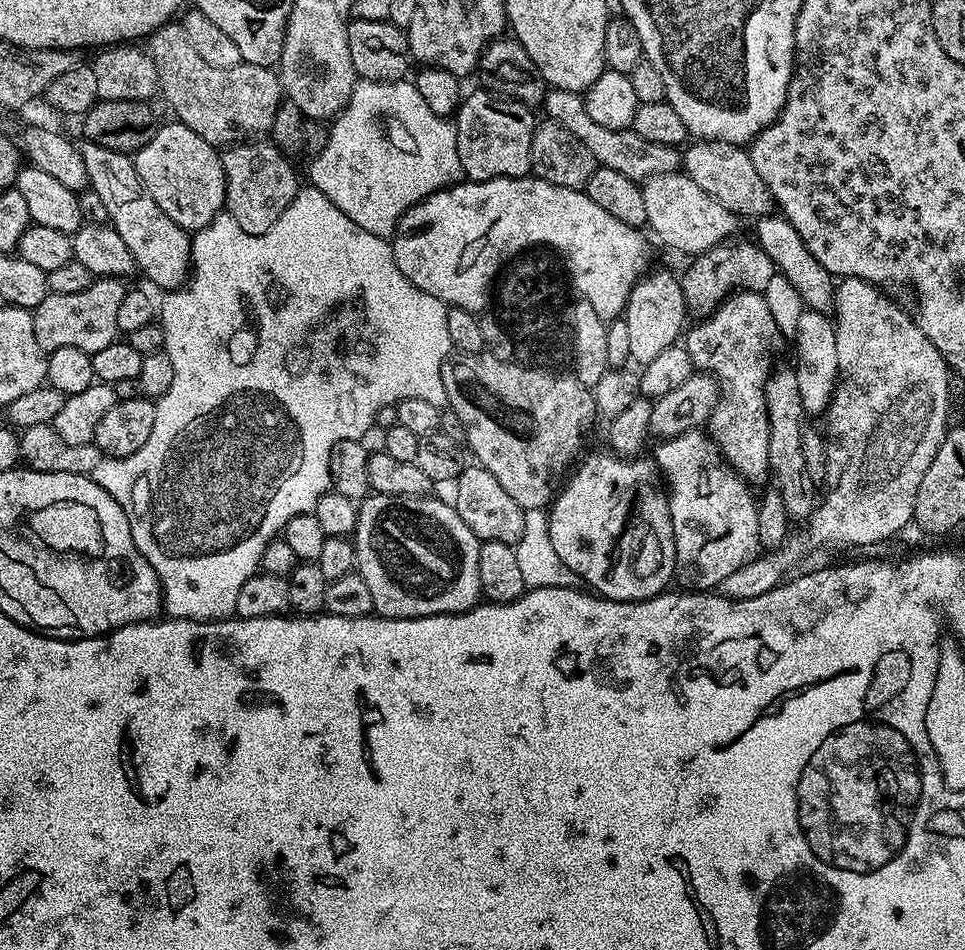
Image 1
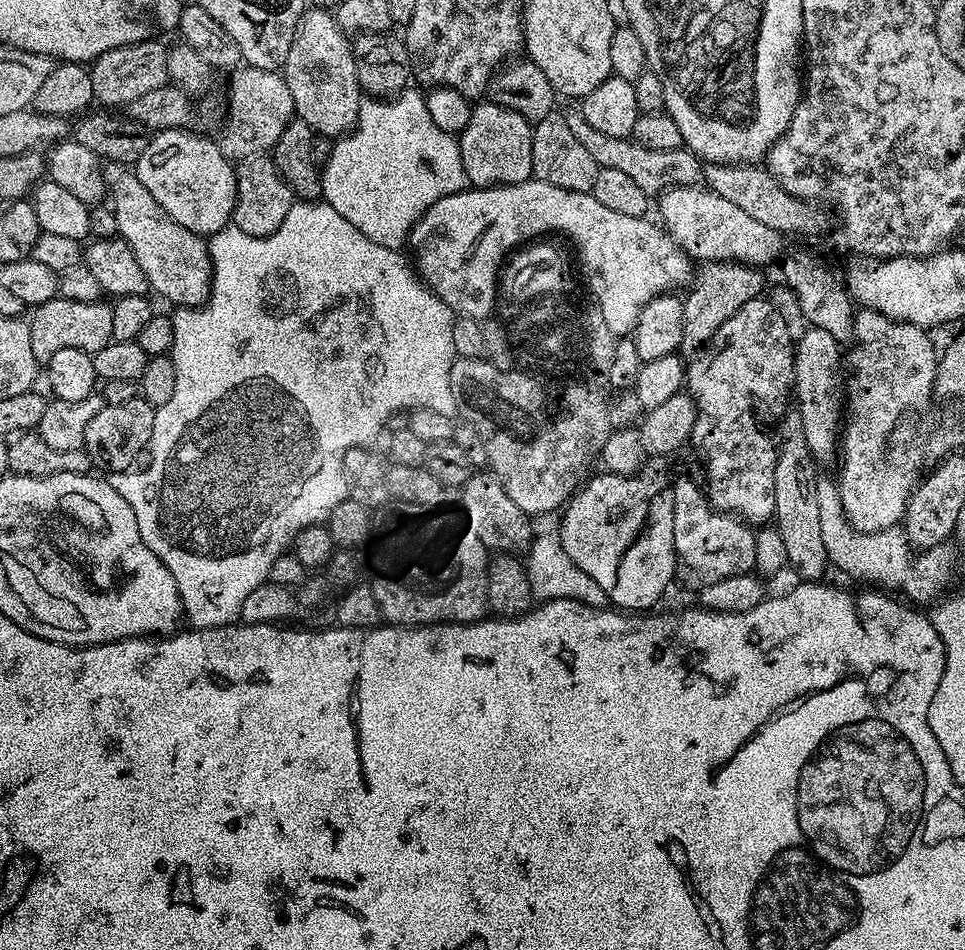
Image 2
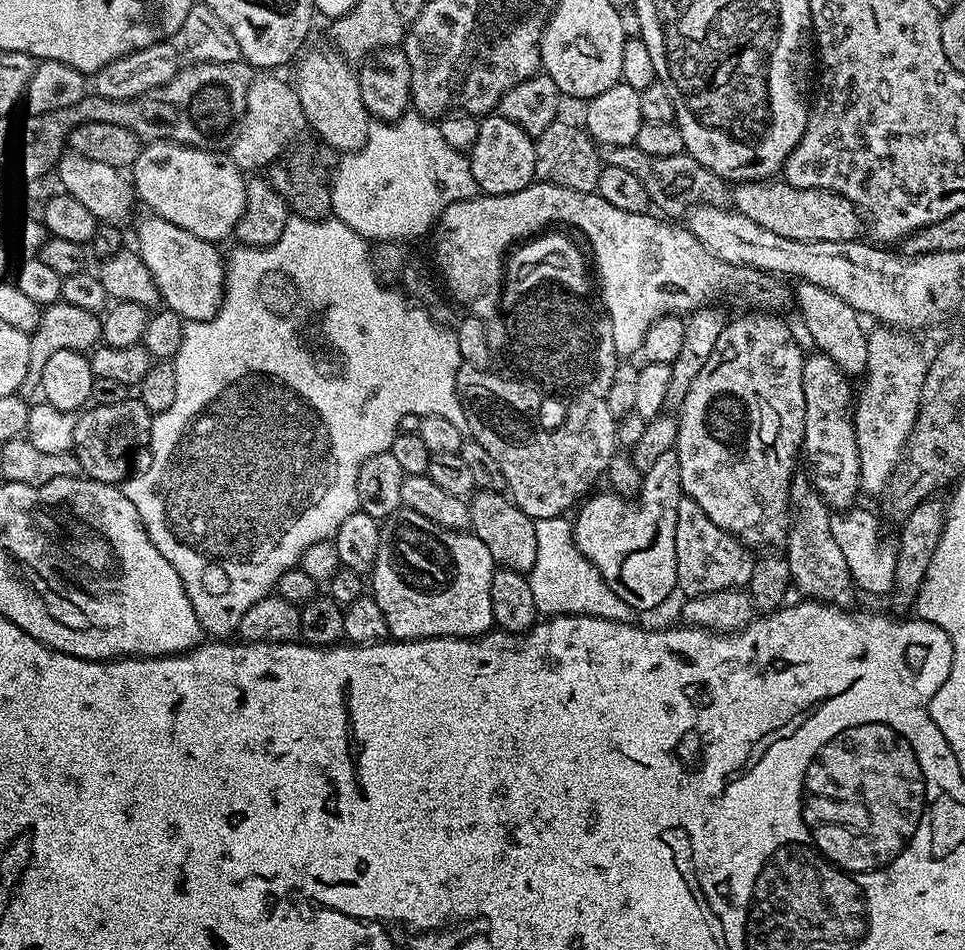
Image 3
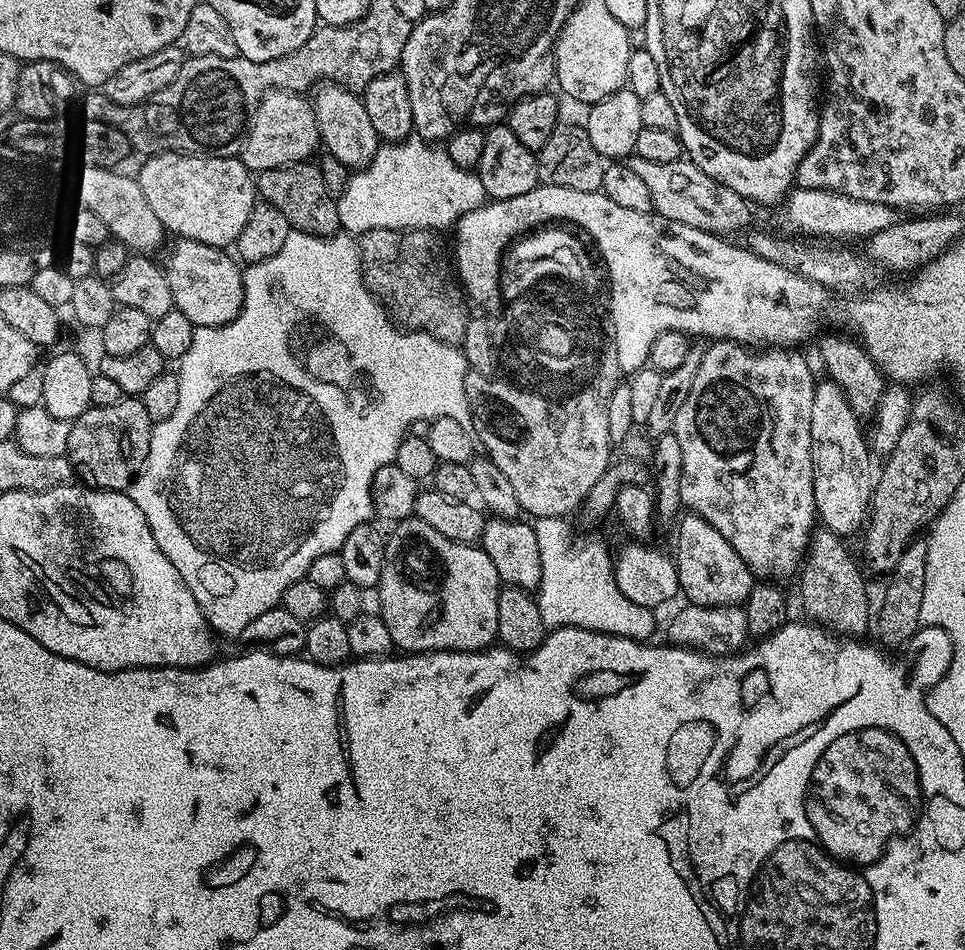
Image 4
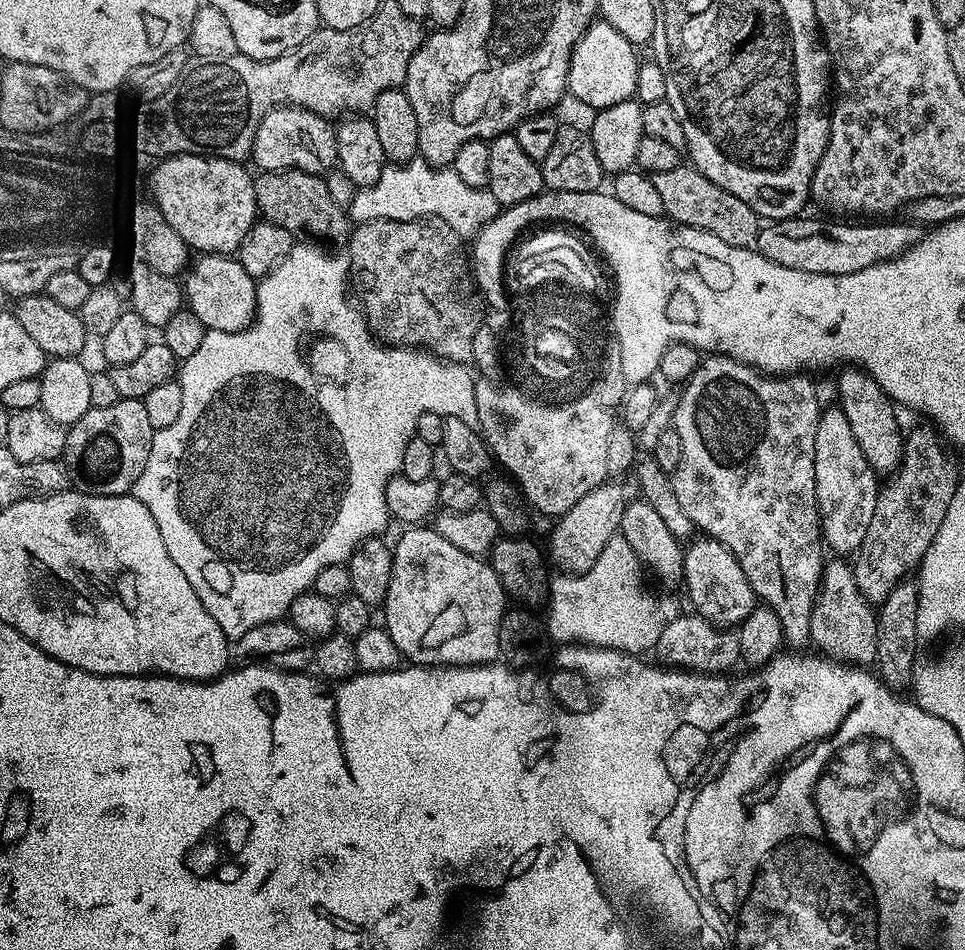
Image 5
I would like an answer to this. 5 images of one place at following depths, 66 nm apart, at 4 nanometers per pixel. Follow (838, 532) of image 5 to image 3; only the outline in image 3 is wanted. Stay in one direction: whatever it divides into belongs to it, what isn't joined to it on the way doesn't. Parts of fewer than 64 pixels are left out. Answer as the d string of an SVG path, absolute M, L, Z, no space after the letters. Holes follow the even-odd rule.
M816 350L804 357L804 369L802 370L802 382L804 383L804 393L806 394L806 426L804 427L804 446L802 449L803 455L808 456L808 464L812 467L810 471L812 485L816 487L816 491L820 493L825 504L834 510L850 509L857 503L856 495L861 495L862 489L860 486L860 459L858 458L858 442L856 441L856 427L852 421L854 415L854 390L848 386L850 384L849 377L845 376L842 370L838 370L838 366L834 366L834 360L826 355L825 352Z

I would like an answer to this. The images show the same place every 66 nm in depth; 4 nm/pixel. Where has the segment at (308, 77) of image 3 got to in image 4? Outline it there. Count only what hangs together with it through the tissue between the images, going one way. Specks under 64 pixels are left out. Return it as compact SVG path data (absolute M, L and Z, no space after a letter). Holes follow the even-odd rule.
M331 82L321 83L315 92L316 96L311 97L312 109L327 155L338 158L338 162L342 162L349 170L365 168L380 148L382 139L375 132L361 97L353 89Z

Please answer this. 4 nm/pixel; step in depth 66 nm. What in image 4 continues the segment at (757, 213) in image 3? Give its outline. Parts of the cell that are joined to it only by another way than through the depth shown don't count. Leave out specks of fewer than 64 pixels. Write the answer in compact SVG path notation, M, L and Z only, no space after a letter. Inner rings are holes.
M821 188L793 189L785 199L784 218L787 226L796 231L812 236L826 238L862 238L866 240L883 229L899 223L902 214L899 209L889 204L878 202L863 202L862 199L850 198L849 195L834 191L824 191Z

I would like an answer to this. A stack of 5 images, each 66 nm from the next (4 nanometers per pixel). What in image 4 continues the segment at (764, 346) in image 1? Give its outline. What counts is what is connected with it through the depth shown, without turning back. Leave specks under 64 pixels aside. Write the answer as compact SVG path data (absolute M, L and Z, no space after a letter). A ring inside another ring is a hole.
M717 340L704 348L704 357L698 366L698 374L694 374L694 386L690 386L690 395L686 398L682 410L678 410L676 427L678 446L682 446L682 482L680 483L680 503L689 513L701 516L734 550L738 550L738 558L746 562L753 577L764 582L785 582L797 575L805 556L808 555L808 544L818 524L816 503L814 502L814 466L812 465L812 443L810 442L810 414L814 407L814 390L818 376L812 373L806 357L800 350L753 350L751 347L738 344L734 340Z

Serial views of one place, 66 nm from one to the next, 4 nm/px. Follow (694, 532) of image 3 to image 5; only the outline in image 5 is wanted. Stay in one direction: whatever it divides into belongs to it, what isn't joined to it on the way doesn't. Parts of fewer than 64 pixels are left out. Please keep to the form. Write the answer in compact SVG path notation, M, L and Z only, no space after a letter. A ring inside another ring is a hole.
M701 535L684 548L683 591L688 591L688 600L693 604L695 615L706 618L720 628L735 629L758 607L758 598L738 566L738 558L711 536Z

